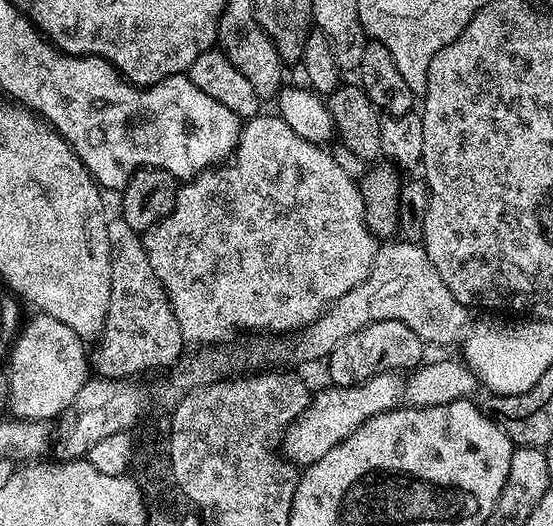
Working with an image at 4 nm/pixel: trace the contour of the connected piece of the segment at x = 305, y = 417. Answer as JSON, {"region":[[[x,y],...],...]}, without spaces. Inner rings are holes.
{"region":[[[386,371],[358,383],[356,387],[336,387],[327,385],[324,391],[316,390],[311,403],[299,416],[297,425],[287,428],[282,436],[282,454],[300,468],[315,463],[341,441],[355,432],[365,421],[386,411],[396,410],[405,399],[405,379],[402,374]]]}

